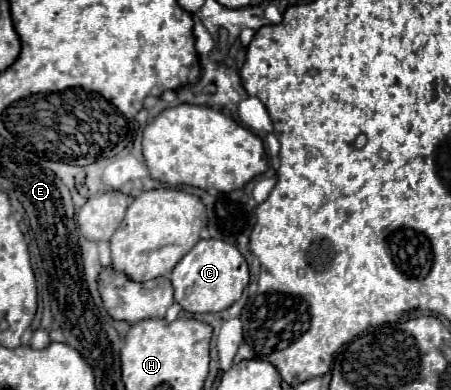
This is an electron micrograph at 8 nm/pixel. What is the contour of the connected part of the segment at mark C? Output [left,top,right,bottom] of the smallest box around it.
[171,240,249,314]

